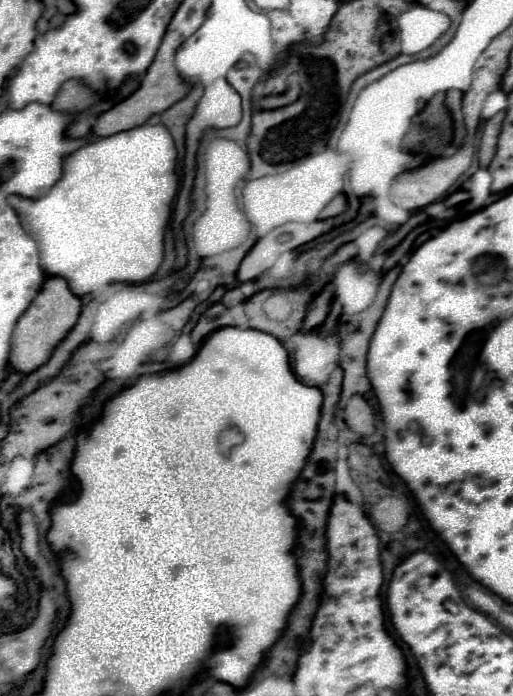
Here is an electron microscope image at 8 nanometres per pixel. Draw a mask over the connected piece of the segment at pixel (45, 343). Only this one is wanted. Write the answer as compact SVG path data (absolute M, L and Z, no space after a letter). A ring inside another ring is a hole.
M48 276L38 296L32 300L28 310L20 316L14 334L12 334L12 350L10 350L10 364L20 372L32 372L42 366L56 344L66 336L66 332L76 324L80 314L82 302L76 294L70 292L68 284L60 276Z

